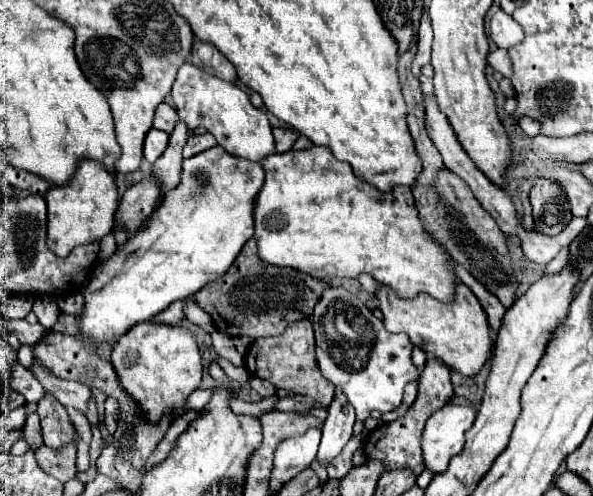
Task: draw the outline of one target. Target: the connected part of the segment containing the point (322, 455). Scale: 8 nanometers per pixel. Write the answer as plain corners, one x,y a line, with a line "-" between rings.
335,394
335,400
327,408
327,420
323,422
323,438
317,452
317,462
327,468
345,448
351,438
355,424
355,412
351,404
347,404
345,396

